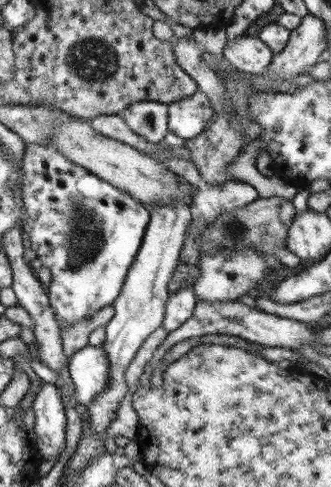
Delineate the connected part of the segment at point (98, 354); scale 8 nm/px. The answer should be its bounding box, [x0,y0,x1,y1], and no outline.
[67,345,109,406]

